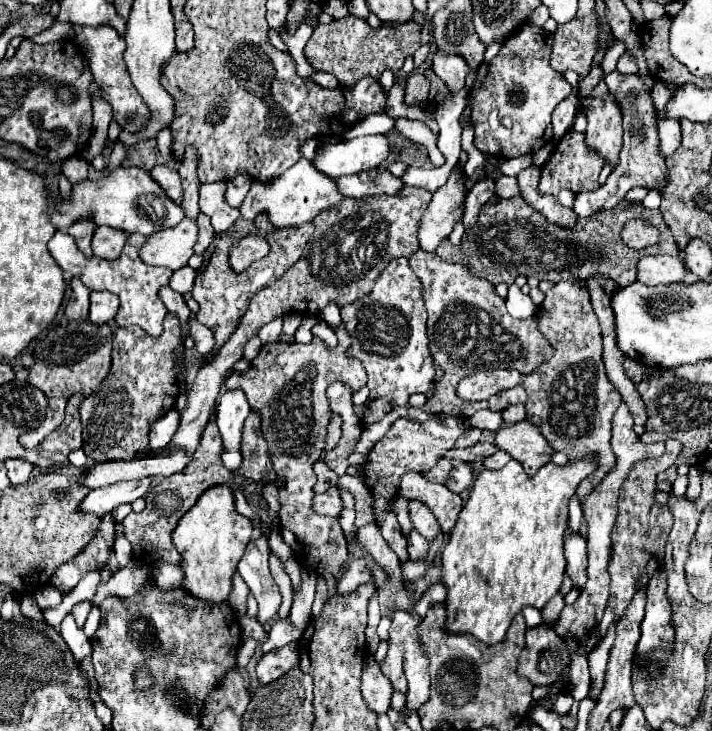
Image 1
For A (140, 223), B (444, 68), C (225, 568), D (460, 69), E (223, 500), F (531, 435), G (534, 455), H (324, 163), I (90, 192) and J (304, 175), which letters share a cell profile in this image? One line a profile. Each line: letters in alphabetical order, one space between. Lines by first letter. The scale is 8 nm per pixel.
A I
B D
C E
F G
H
J

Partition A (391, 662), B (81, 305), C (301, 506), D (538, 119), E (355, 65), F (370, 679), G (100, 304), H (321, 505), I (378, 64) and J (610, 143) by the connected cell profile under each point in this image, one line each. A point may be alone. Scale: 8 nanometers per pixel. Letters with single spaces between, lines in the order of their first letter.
A
B
C
D
E I
F
G
H
J

